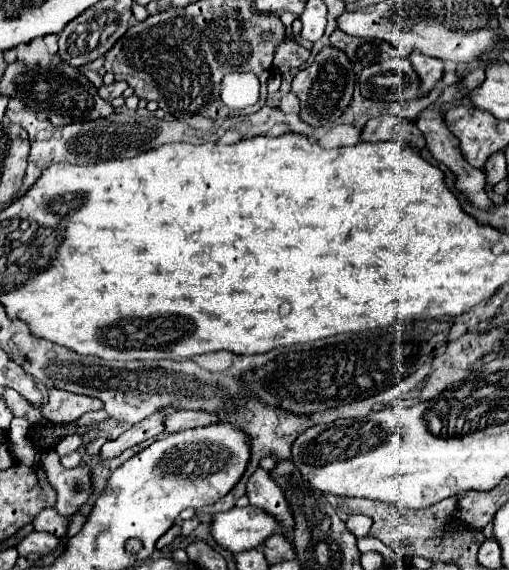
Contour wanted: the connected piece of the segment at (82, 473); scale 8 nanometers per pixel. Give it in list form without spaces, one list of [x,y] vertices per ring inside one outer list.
[[[55,451],[41,455],[41,465],[49,483],[57,491],[57,513],[65,517],[73,515],[91,495],[91,471],[87,467],[65,469]]]

